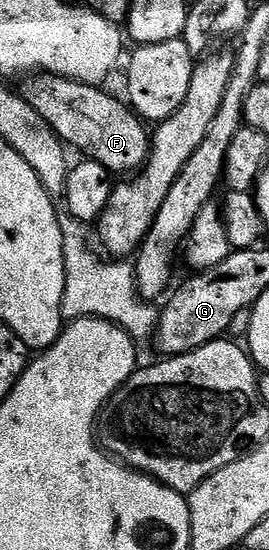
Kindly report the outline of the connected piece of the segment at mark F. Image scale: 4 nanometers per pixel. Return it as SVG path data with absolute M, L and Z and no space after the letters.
M33 74L25 82L20 95L50 124L62 144L78 148L82 157L99 162L110 174L133 174L144 168L151 151L151 132L124 99L116 100L104 87L62 76Z

